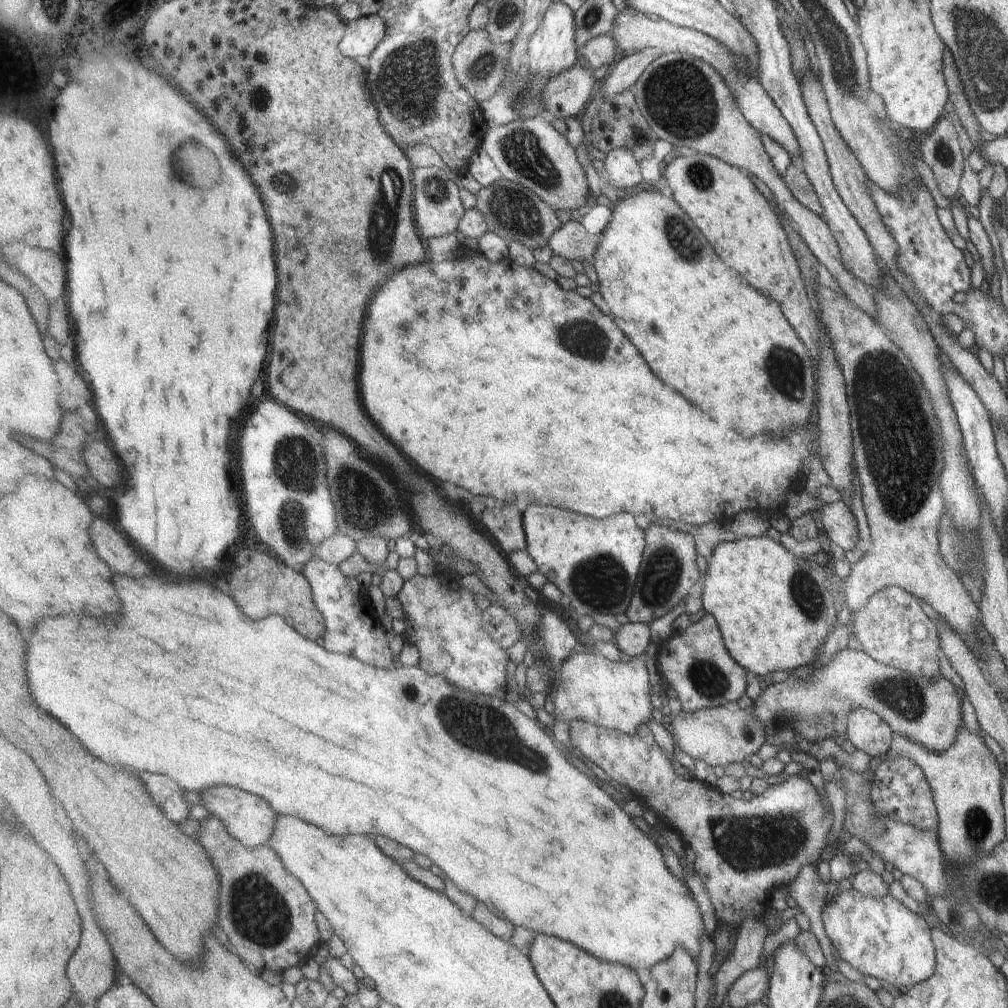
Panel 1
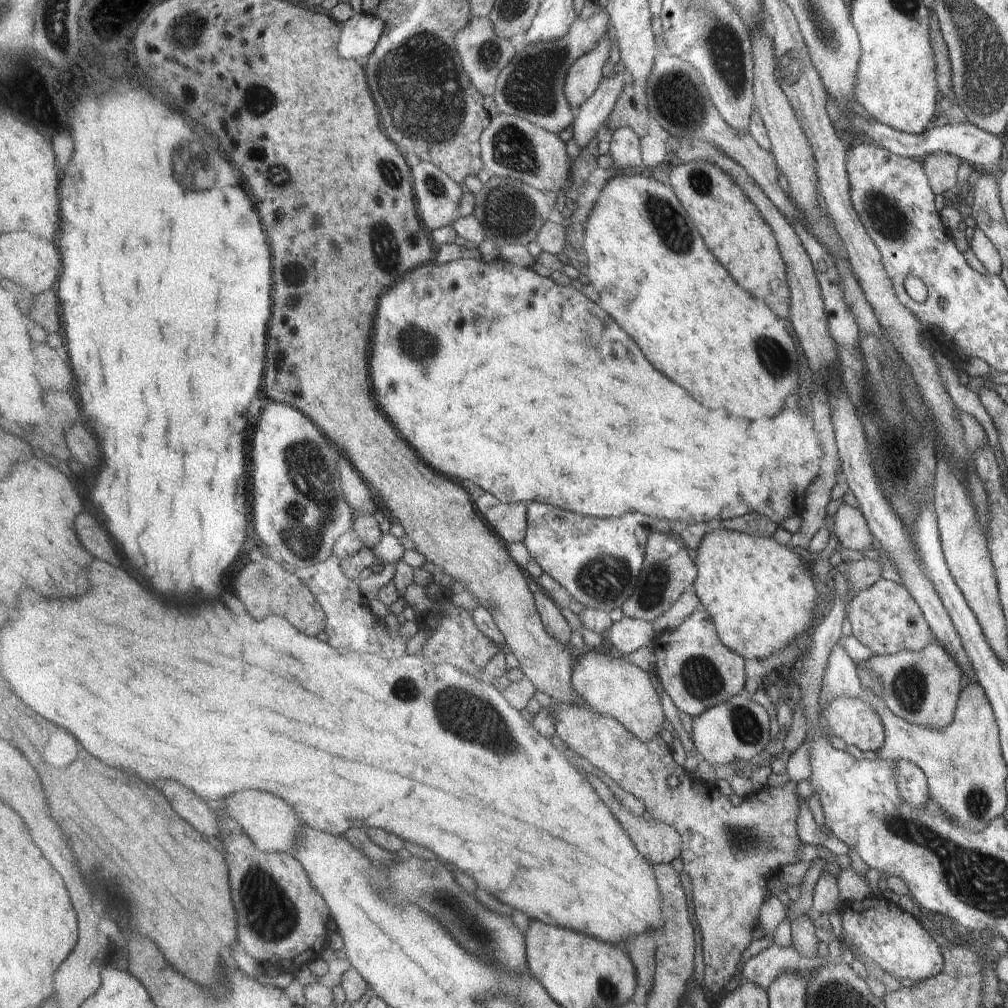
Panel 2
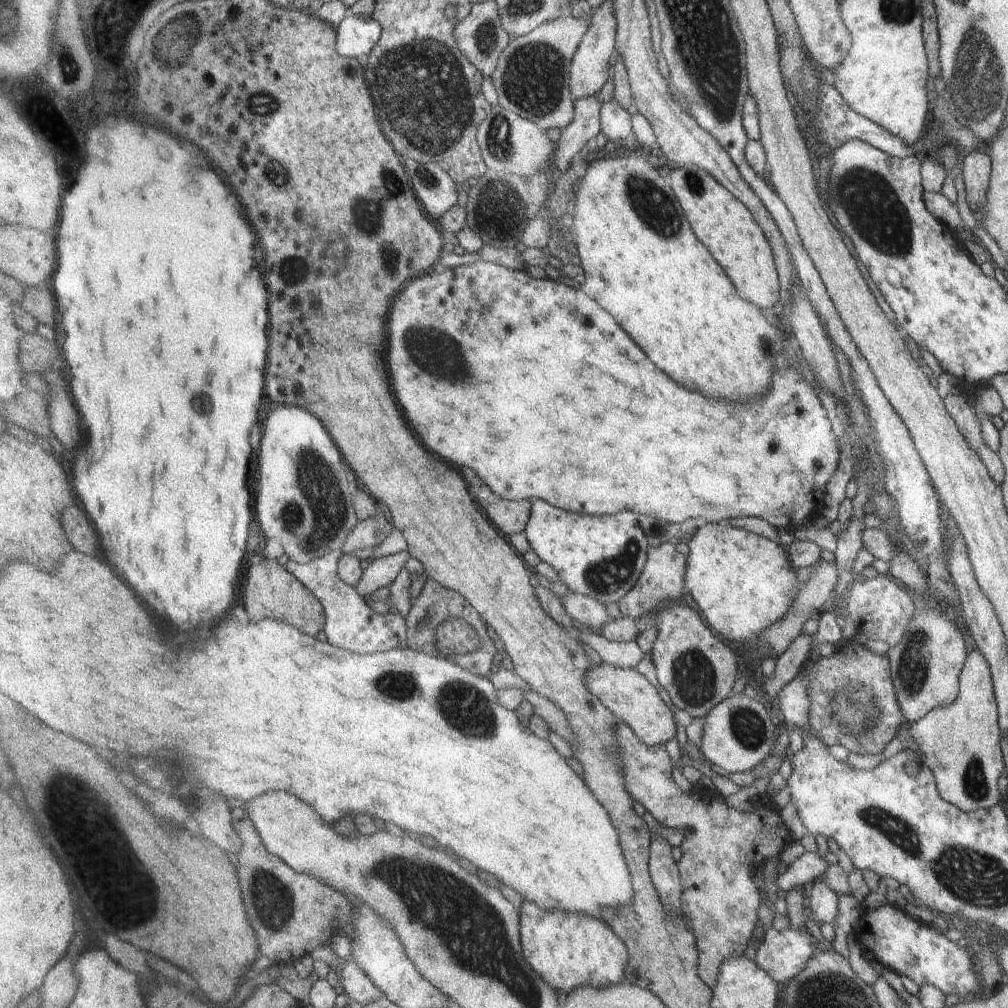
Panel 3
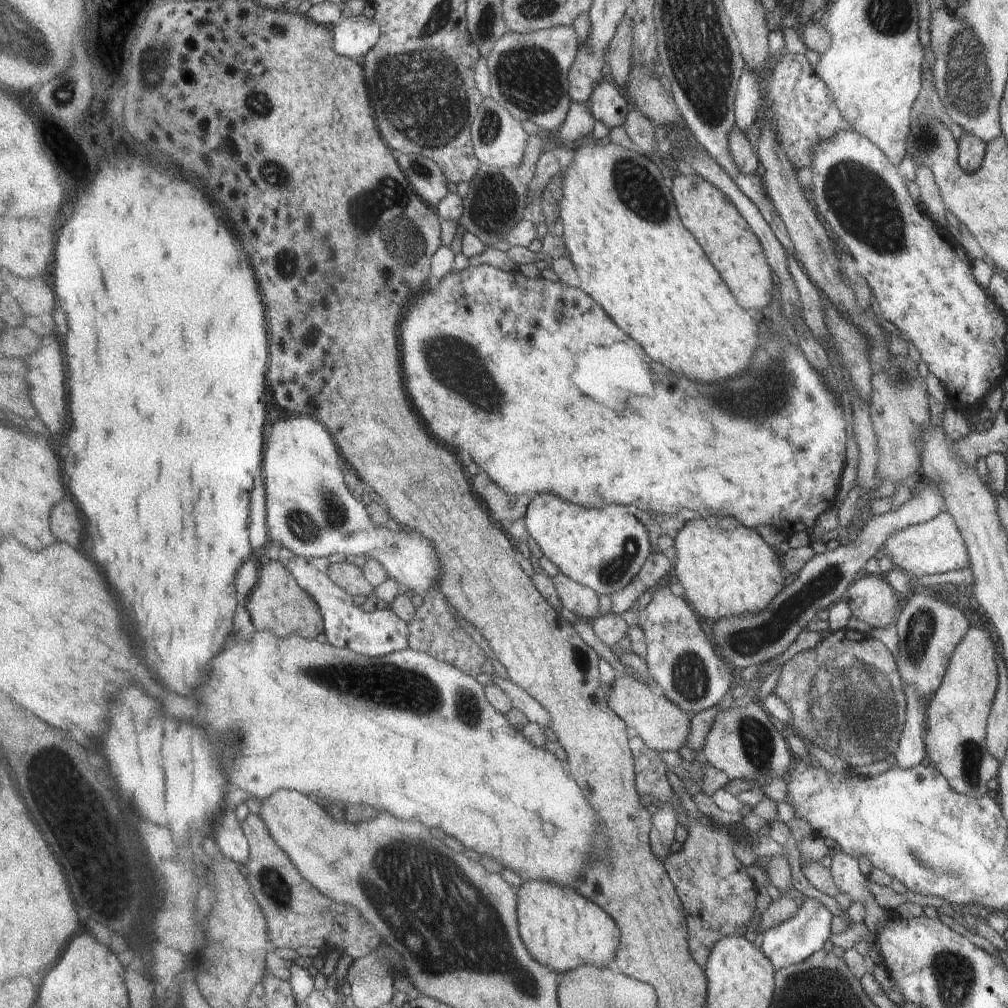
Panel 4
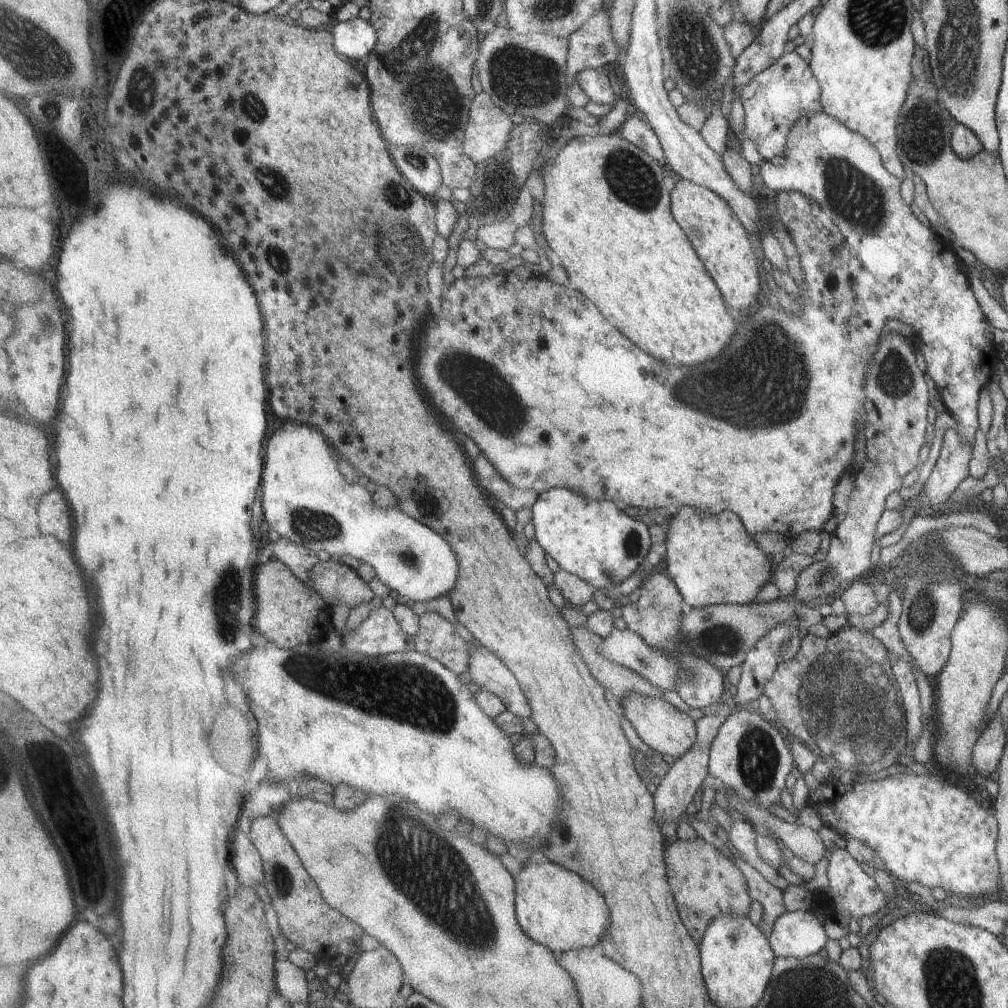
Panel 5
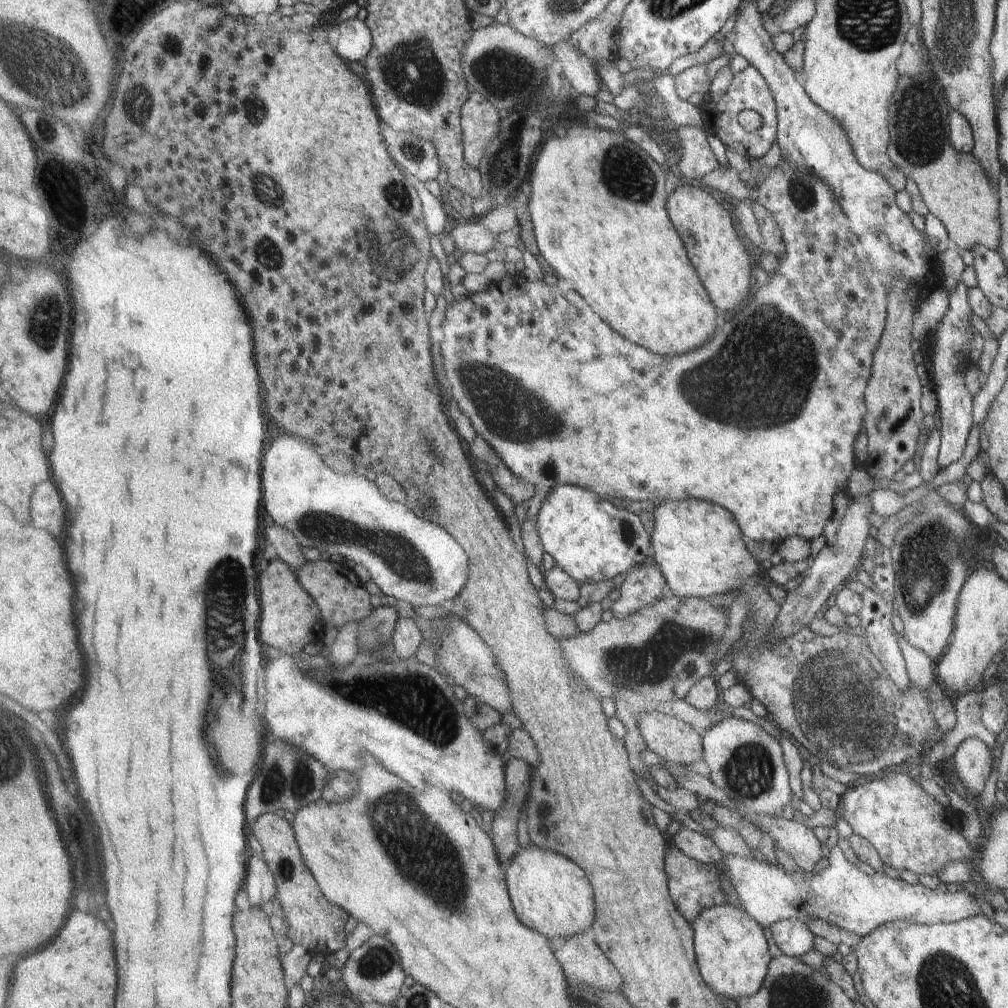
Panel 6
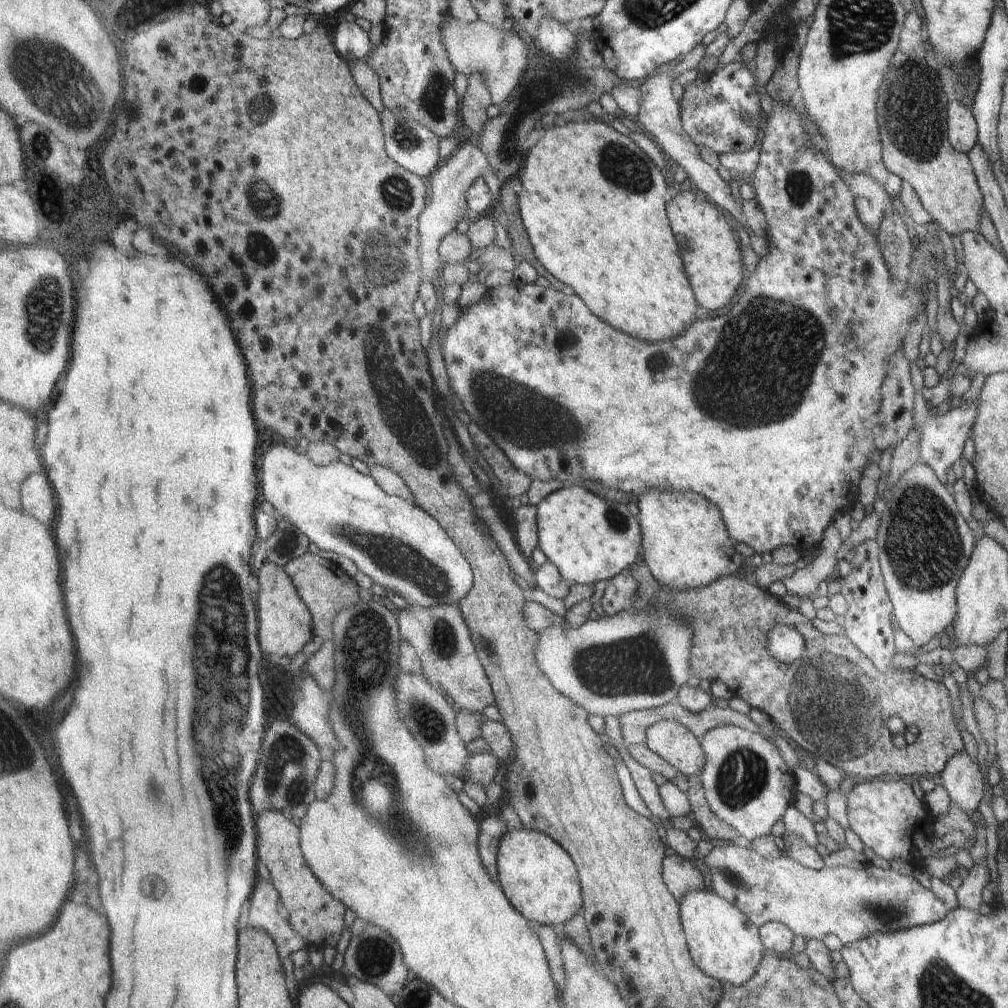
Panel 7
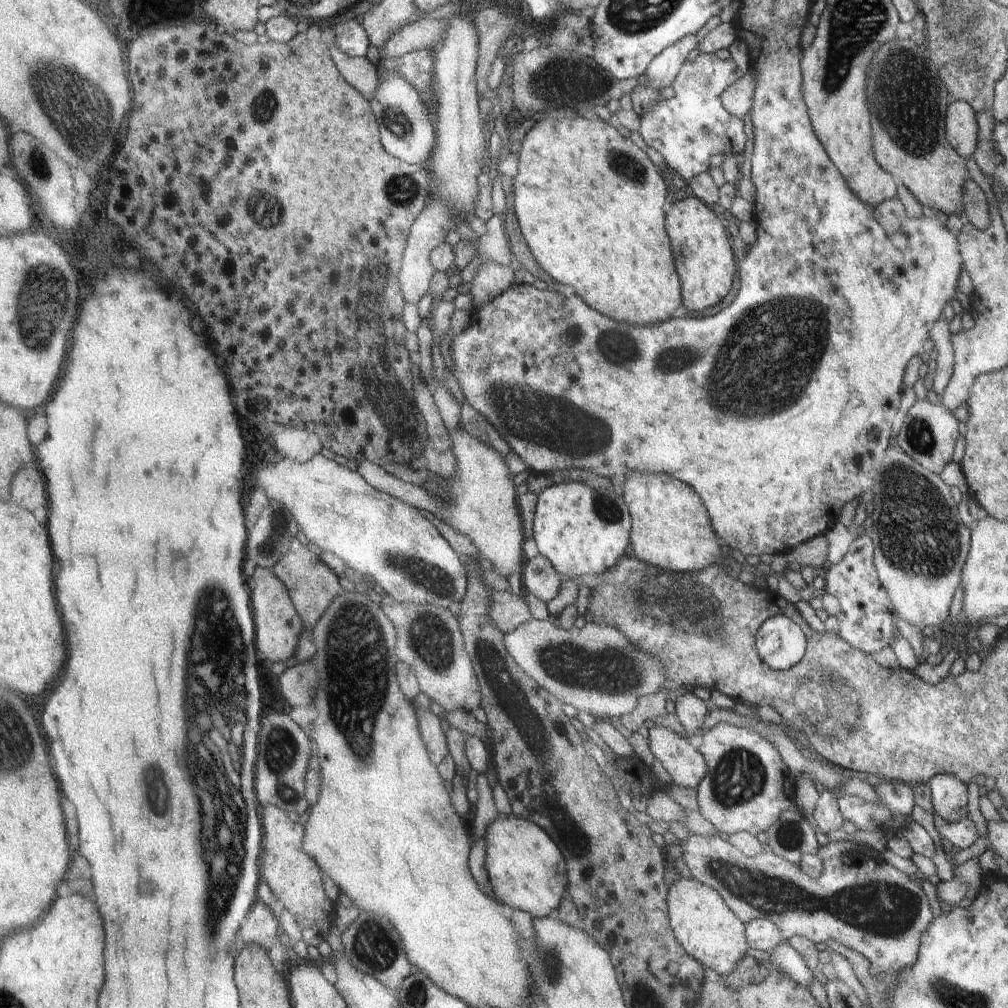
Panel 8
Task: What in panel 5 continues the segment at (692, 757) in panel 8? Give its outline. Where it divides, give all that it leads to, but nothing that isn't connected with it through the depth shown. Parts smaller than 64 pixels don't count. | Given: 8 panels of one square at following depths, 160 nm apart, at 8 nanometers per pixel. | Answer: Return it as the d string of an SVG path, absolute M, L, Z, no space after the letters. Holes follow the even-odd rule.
M629 693L622 700L624 716L629 720L641 740L657 754L669 754L680 758L696 744L698 730L696 722L686 712L681 712L673 704L669 704L661 696L642 695L641 693Z

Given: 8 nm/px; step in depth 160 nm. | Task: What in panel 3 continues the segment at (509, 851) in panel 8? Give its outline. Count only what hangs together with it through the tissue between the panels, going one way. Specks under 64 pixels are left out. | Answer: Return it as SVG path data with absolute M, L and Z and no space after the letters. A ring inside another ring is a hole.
M523 901L520 935L525 958L560 994L579 986L609 988L625 977L629 953L624 940L603 920L576 912L550 911Z

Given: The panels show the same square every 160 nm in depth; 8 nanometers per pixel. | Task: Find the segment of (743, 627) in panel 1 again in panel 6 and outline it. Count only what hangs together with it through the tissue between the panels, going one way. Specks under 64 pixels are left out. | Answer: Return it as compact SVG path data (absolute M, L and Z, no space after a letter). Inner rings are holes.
M685 499L683 502L665 502L665 504L661 504L659 508L655 508L654 512L655 518L655 530L652 536L652 546L653 546L653 558L655 562L658 563L660 569L663 571L665 578L668 580L669 590L673 592L673 594L677 597L681 598L692 598L699 597L700 599L708 599L709 597L715 595L727 595L729 593L735 593L739 591L744 585L746 585L749 581L755 581L755 577L753 574L757 572L757 564L755 564L755 559L747 545L745 544L744 538L745 534L736 519L736 516L724 506L721 506L717 503L712 503L711 501L704 501L703 499Z

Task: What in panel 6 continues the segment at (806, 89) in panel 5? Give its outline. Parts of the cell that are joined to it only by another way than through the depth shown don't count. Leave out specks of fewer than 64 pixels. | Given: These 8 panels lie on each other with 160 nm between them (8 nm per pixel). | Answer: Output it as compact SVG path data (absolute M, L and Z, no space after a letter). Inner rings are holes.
M749 64L742 72L735 74L727 94L715 103L706 105L702 111L705 122L705 132L710 132L718 137L724 146L734 148L739 155L751 159L760 159L767 154L769 146L775 144L775 101L772 92L765 82L764 77ZM745 109L753 110L756 115L756 125L752 131L747 130L739 122L739 114Z

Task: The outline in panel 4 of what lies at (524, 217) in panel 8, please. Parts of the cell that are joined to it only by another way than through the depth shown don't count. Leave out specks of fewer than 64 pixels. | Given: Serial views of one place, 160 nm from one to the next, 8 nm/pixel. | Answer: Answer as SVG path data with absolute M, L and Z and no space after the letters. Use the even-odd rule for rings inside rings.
M607 141L597 142L594 146L580 147L573 154L573 165L569 169L563 169L563 198L561 206L559 206L559 214L563 218L565 224L565 242L569 246L571 252L572 264L577 266L577 274L581 280L580 288L589 296L597 300L597 304L601 304L605 308L605 312L609 312L609 316L617 322L618 325L629 336L633 336L647 352L649 356L653 356L653 360L665 364L669 370L677 372L677 374L685 374L689 378L701 380L701 382L719 382L719 380L729 380L735 376L741 376L743 372L749 370L751 360L753 360L753 352L759 346L761 338L757 332L757 324L753 322L752 310L747 310L736 299L733 291L729 288L728 282L721 276L720 270L712 263L705 249L700 242L685 228L680 212L678 211L676 200L674 199L670 182L661 174L661 170L645 157L643 152L639 150L631 150L623 148L614 143Z

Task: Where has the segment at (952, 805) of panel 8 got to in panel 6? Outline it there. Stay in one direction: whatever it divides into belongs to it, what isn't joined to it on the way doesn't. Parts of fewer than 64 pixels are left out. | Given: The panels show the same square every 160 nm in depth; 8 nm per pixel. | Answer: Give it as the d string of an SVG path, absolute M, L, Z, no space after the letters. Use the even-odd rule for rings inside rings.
M970 738L957 745L948 764L953 778L961 780L965 791L979 796L991 771L991 761L990 748L978 738Z

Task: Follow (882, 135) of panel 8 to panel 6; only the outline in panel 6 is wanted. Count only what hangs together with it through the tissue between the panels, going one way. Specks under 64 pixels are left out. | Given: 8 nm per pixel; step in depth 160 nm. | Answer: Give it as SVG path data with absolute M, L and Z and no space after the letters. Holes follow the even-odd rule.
M917 78L917 80L901 80L893 91L892 99L887 105L888 143L886 153L893 166L907 178L915 182L923 204L945 227L951 244L960 252L970 250L974 245L981 245L991 252L997 253L1000 245L1000 220L998 213L997 186L990 185L986 172L971 153L957 152L948 137L948 106L941 86L933 80Z

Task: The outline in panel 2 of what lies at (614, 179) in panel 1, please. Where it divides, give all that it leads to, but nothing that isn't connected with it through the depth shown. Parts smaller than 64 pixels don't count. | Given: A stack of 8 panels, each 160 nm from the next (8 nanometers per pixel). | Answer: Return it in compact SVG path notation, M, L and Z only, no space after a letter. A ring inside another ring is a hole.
M621 127L611 135L609 153L615 168L637 168L644 165L642 140L632 128Z

